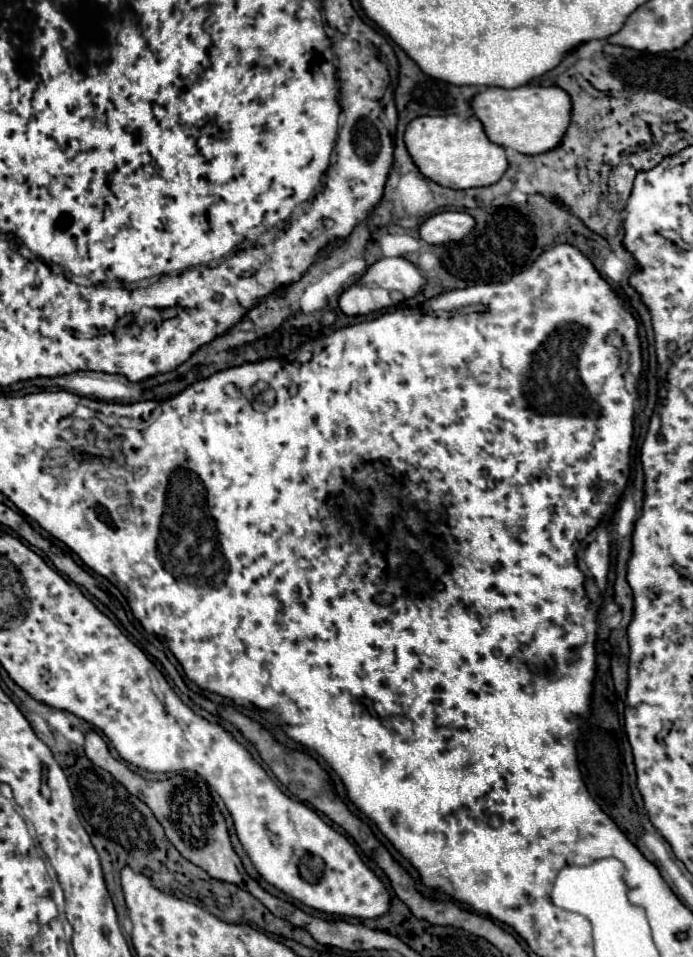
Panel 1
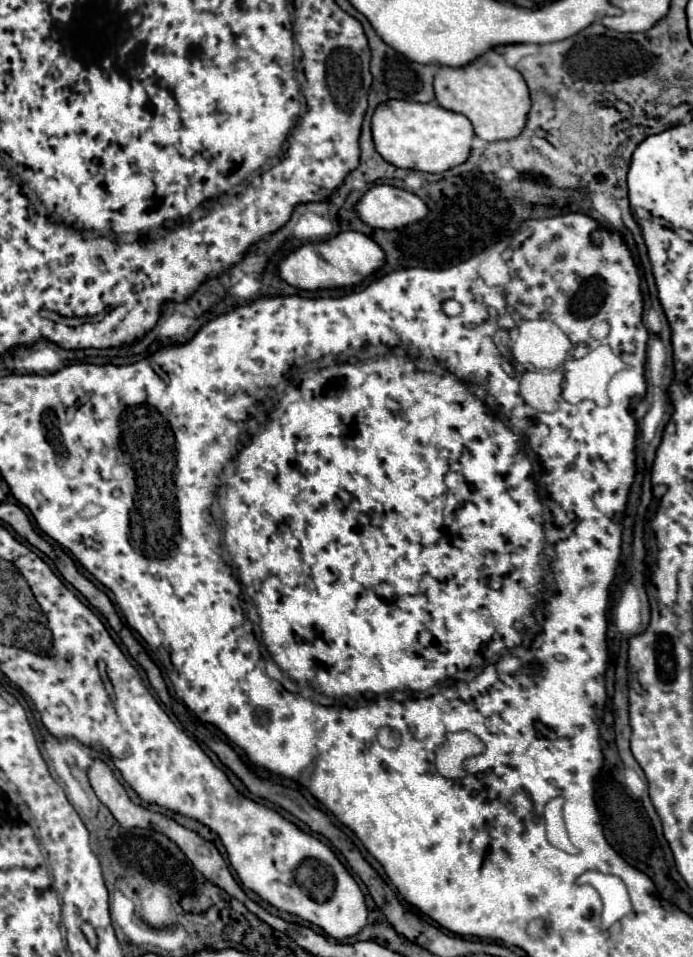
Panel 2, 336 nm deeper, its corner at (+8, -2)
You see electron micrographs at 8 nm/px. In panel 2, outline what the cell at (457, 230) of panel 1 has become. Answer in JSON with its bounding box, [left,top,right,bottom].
[355,184,429,230]

